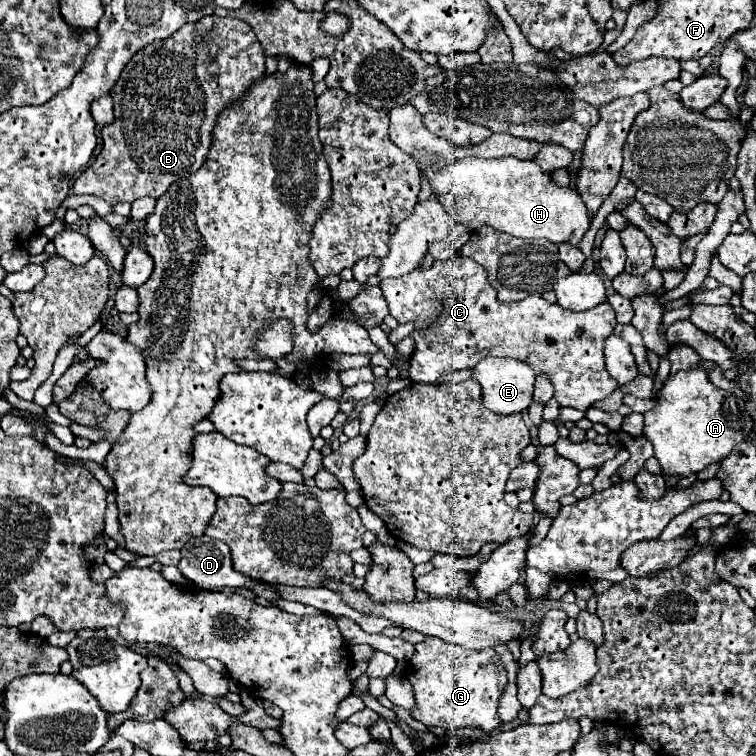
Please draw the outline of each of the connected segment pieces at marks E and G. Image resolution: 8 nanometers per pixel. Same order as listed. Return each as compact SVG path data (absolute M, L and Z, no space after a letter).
M484 357L472 369L472 379L478 381L482 387L484 405L488 409L492 409L494 413L508 415L508 413L520 413L520 411L528 409L528 405L532 401L536 373L532 373L532 369L526 363L510 359L510 357Z
M428 637L422 643L416 643L416 653L410 659L404 675L414 687L416 709L412 715L424 725L438 725L444 729L462 729L478 727L486 733L492 733L498 725L498 697L506 687L506 669L494 649L464 649Z

